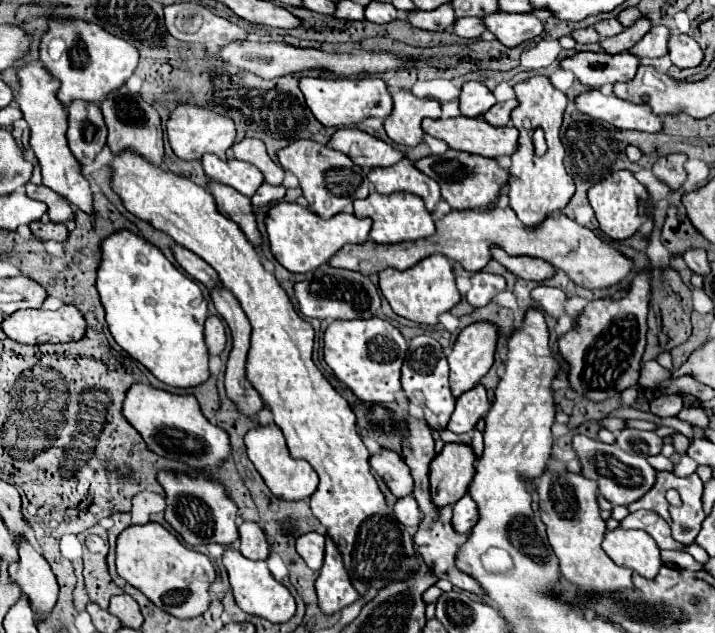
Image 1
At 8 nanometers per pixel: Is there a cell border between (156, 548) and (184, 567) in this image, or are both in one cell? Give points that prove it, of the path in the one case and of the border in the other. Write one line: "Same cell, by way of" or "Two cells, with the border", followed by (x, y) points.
Same cell, by way of (171, 559)

